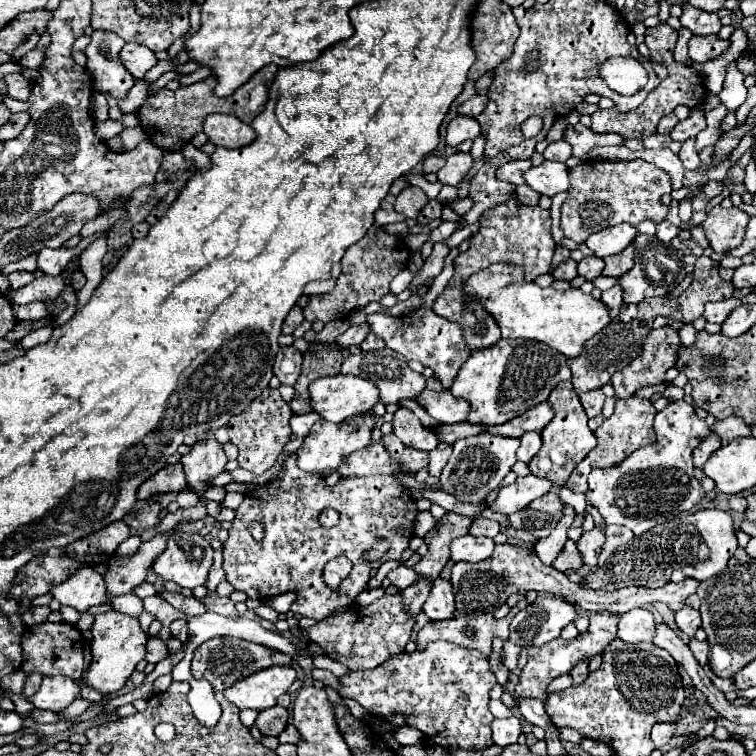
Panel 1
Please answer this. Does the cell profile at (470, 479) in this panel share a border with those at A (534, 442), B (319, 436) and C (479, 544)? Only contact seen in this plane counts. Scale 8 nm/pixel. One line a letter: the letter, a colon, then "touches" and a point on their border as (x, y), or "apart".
A: touches (517, 449)
B: apart
C: apart

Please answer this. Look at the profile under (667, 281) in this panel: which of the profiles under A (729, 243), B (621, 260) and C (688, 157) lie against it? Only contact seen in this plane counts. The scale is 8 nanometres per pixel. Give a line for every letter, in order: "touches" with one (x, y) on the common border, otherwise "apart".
A: apart
B: touches (633, 261)
C: apart

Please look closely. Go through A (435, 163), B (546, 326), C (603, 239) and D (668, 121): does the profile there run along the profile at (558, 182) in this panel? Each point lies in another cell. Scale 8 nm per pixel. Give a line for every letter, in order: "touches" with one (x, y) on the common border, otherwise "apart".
A: apart
B: apart
C: apart
D: apart

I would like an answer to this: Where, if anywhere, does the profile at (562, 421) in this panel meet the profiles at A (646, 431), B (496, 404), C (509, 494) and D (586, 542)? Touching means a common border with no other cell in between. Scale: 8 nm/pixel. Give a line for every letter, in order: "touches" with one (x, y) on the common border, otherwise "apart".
A: touches (584, 456)
B: touches (556, 385)
C: touches (543, 478)
D: apart

